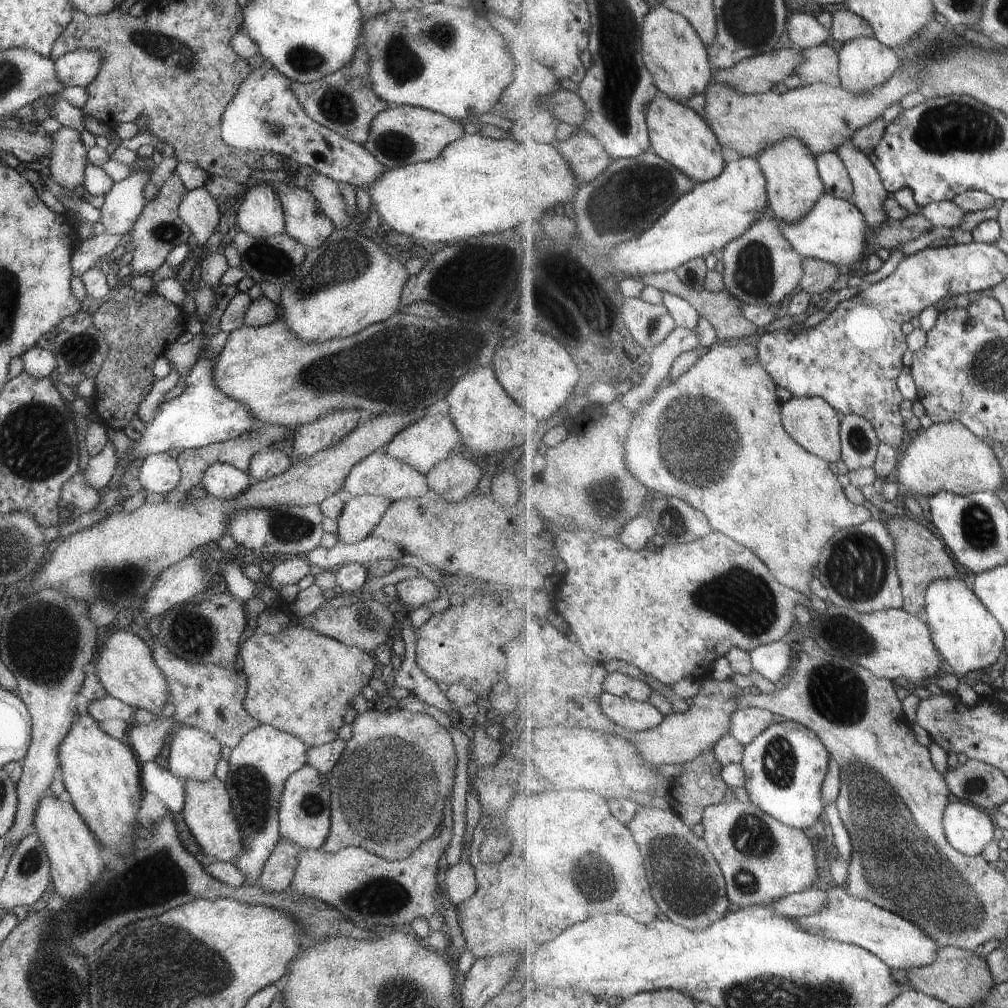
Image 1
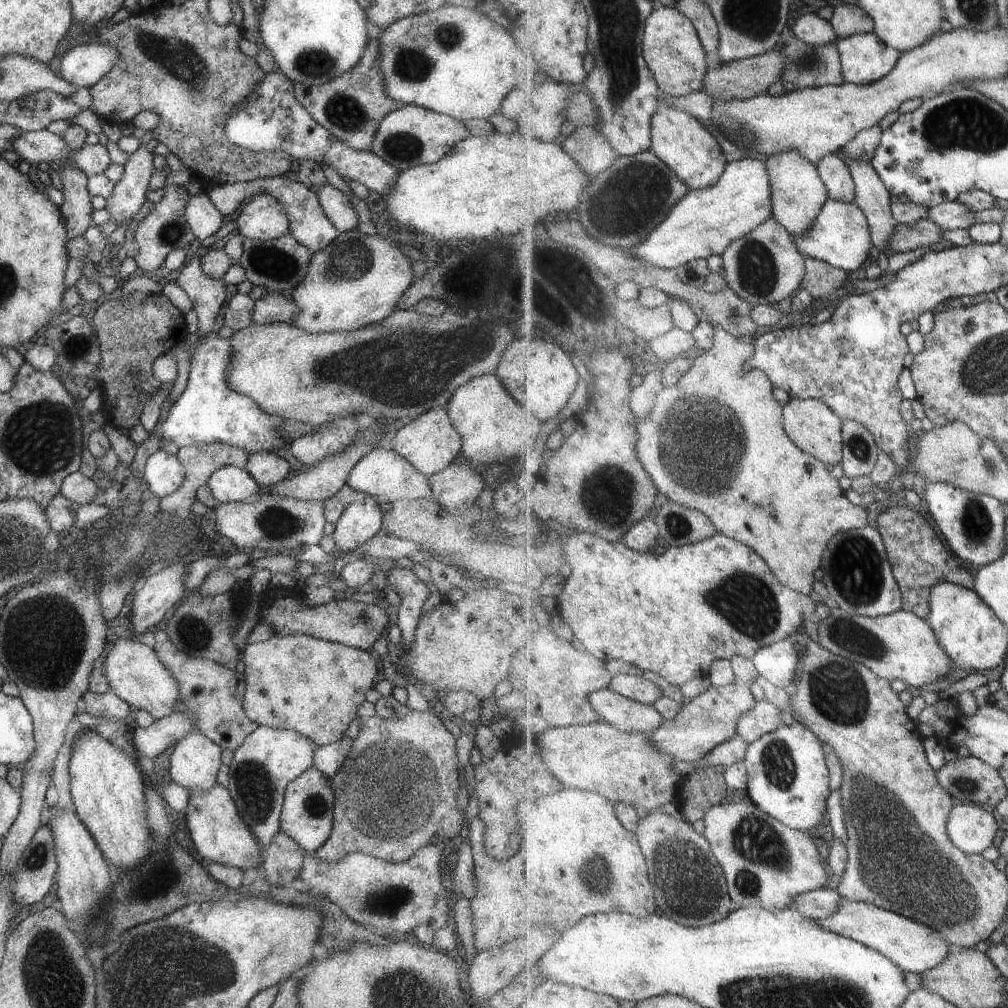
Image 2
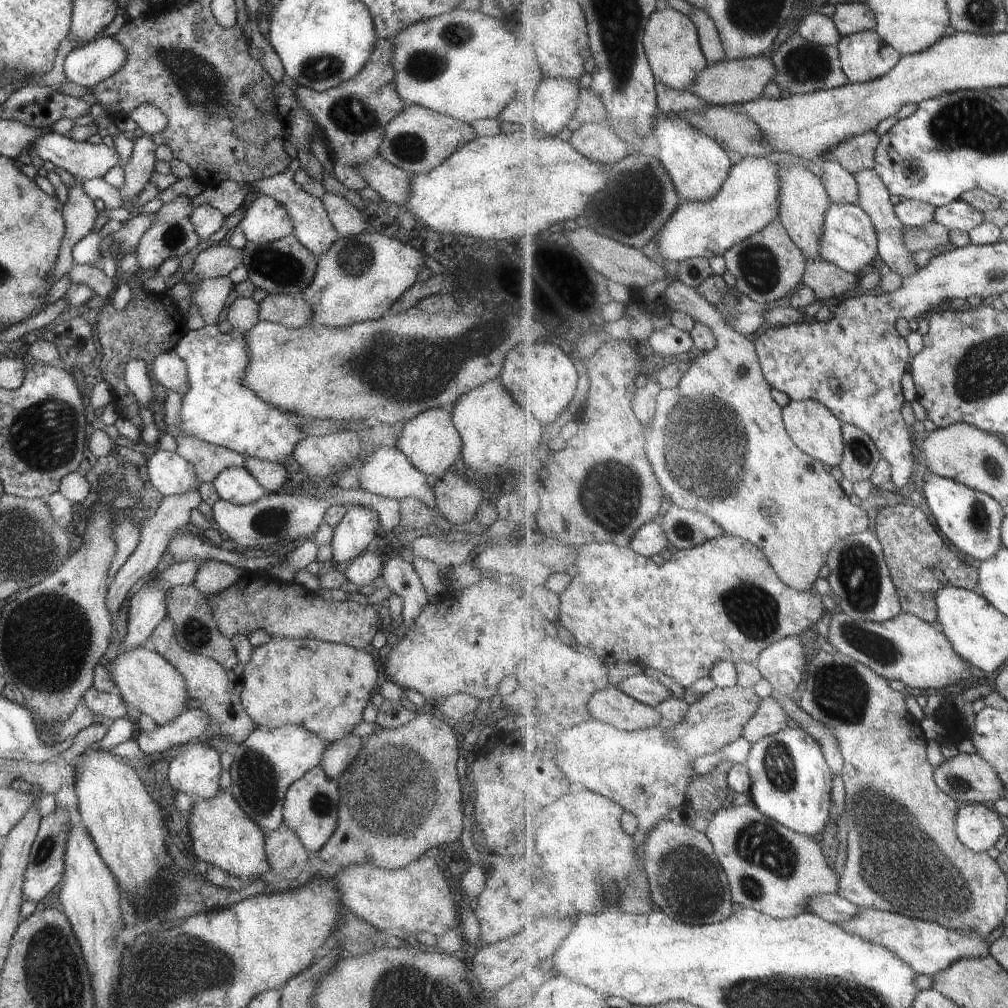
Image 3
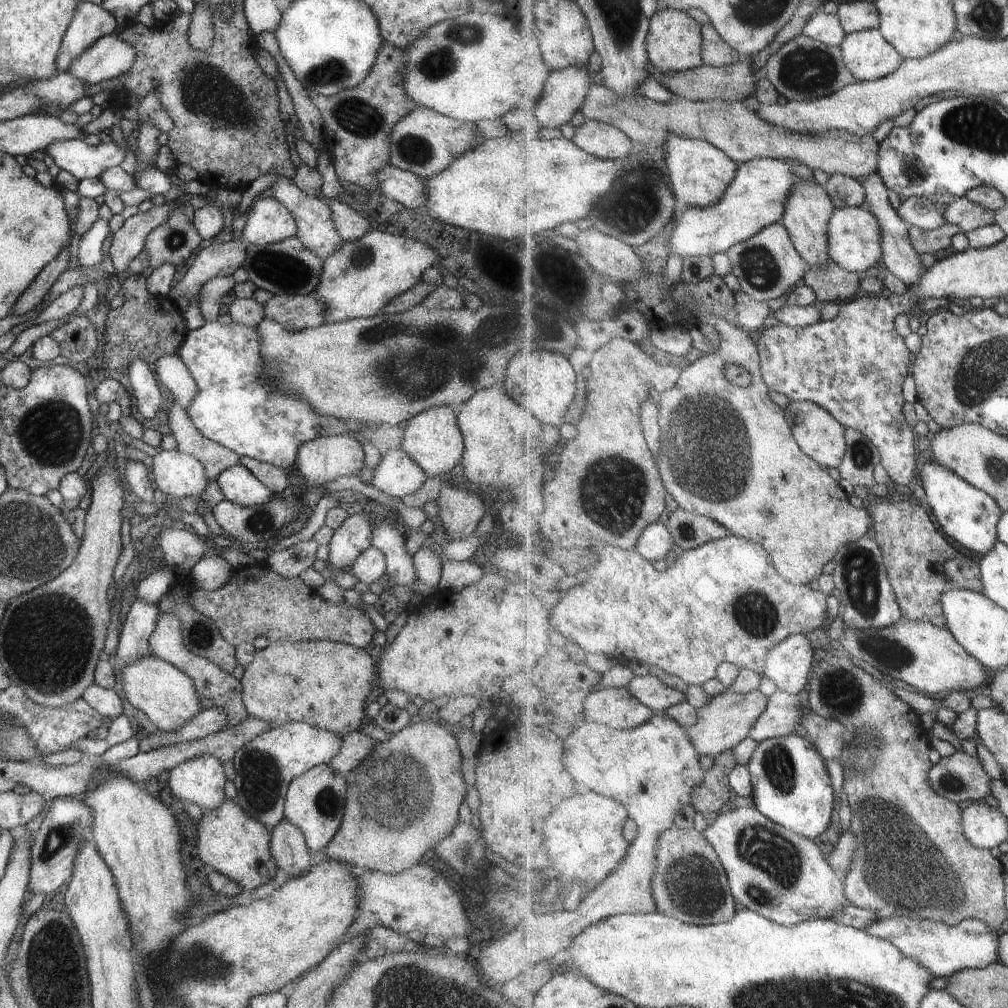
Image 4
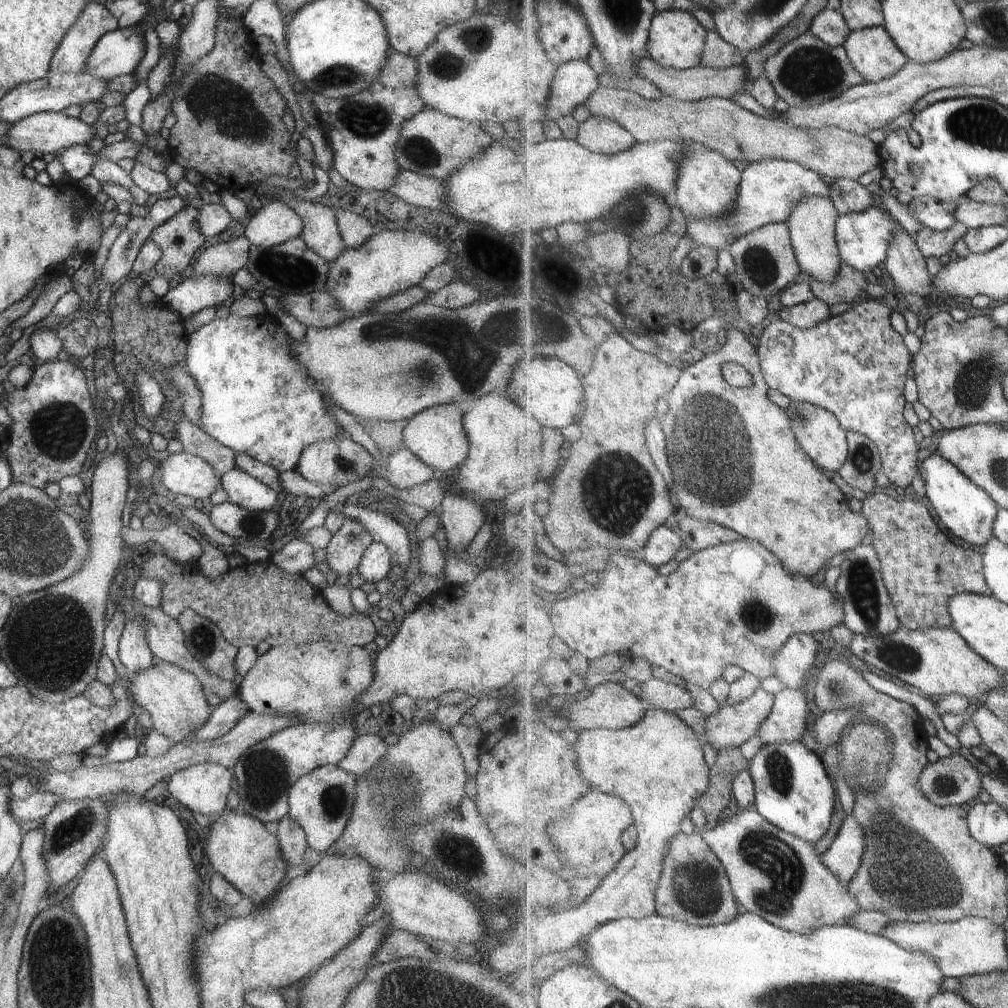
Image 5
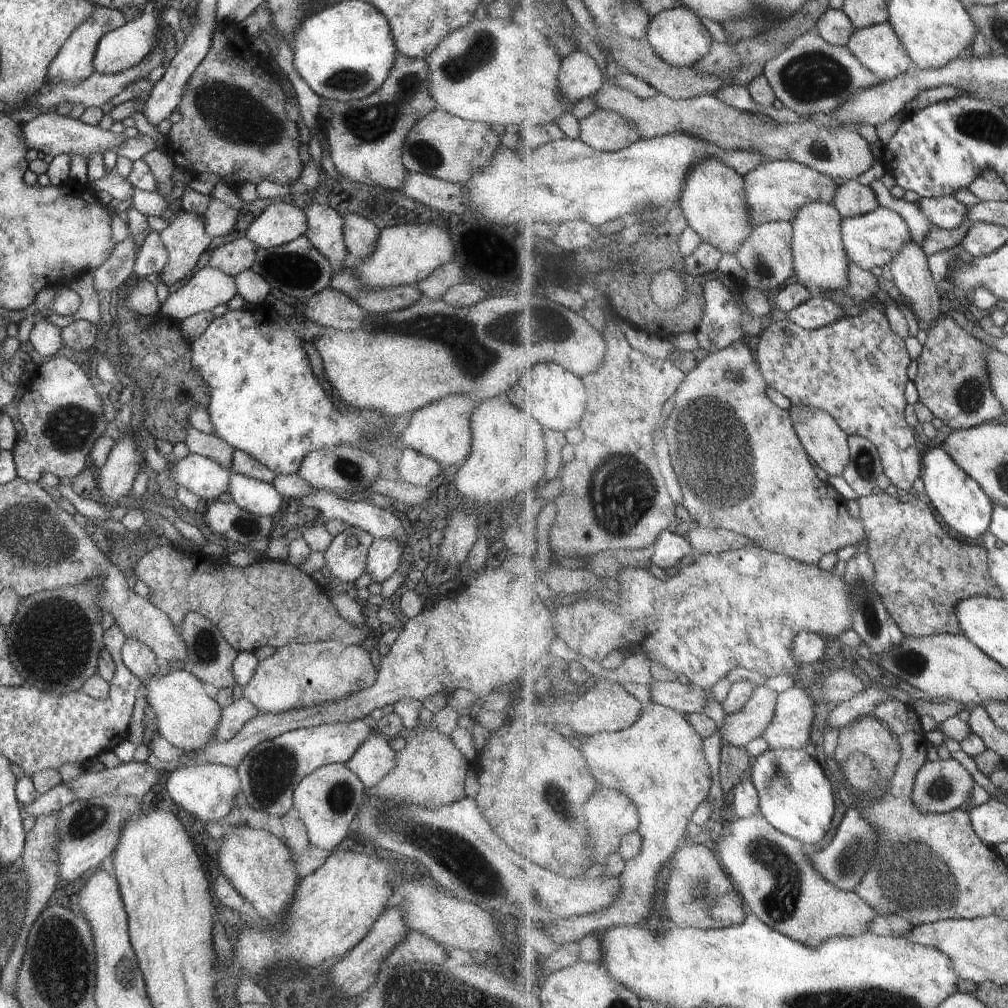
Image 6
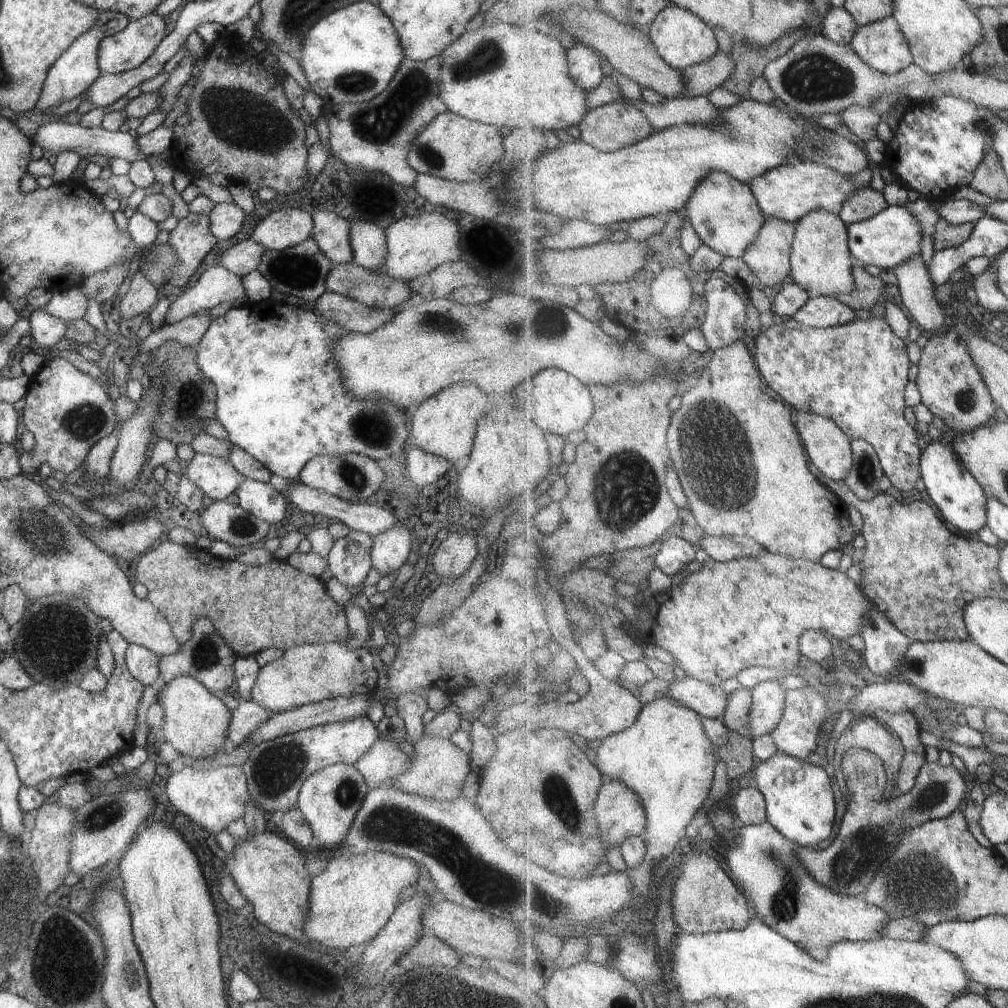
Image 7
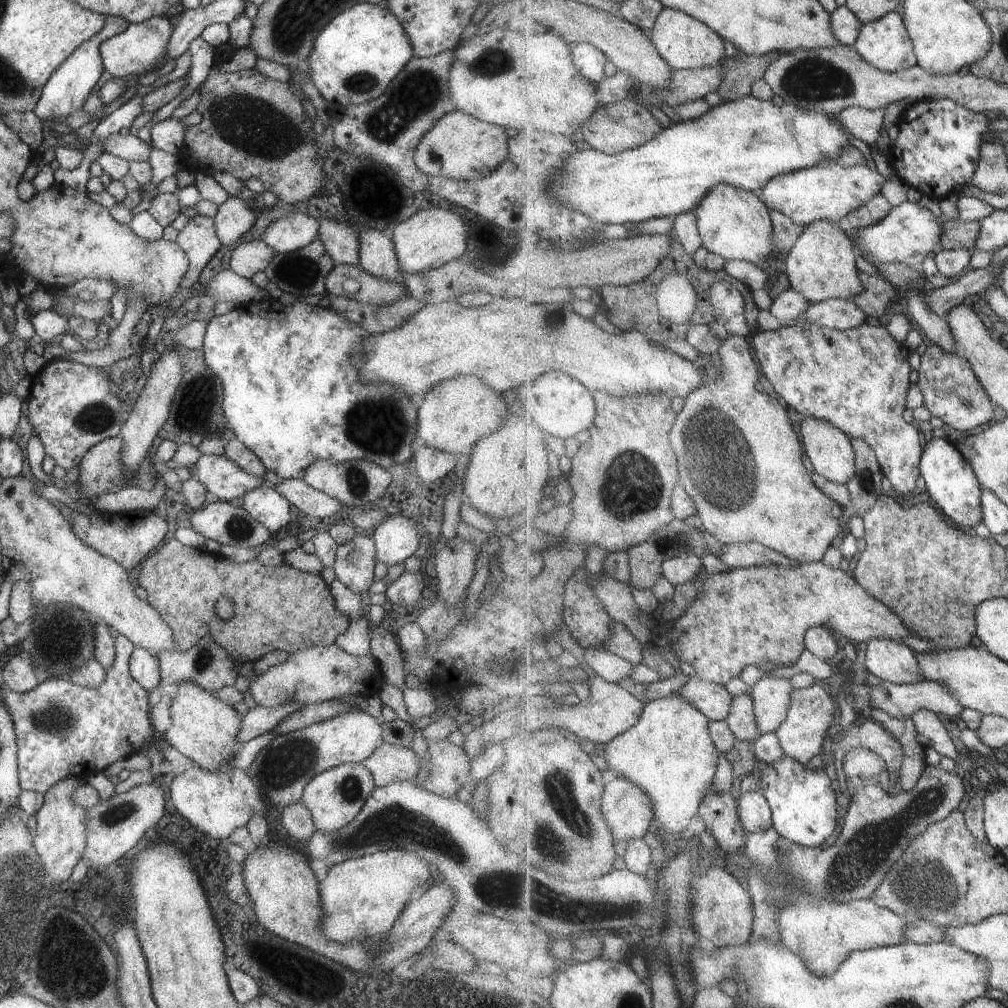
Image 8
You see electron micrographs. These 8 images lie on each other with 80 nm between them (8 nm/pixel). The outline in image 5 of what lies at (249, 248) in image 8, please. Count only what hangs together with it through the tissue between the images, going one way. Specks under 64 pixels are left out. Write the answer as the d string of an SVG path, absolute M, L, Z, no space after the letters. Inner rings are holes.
M242 236L205 247L195 260L191 277L211 273L216 277L231 278L247 262L250 246L250 242Z

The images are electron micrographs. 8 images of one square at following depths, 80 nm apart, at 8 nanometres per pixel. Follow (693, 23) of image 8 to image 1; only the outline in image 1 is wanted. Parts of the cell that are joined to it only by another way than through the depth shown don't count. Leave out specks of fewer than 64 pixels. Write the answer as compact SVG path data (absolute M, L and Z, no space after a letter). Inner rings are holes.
M663 5L655 7L645 17L641 42L644 63L661 94L683 104L695 95L706 94L714 78L708 48L685 16Z

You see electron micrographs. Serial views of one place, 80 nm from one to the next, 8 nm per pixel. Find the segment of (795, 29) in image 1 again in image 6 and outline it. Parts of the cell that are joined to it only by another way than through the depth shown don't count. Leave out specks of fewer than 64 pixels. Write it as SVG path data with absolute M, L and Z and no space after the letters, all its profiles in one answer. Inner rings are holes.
M827 9L818 22L819 34L832 45L847 47L857 30L843 9Z

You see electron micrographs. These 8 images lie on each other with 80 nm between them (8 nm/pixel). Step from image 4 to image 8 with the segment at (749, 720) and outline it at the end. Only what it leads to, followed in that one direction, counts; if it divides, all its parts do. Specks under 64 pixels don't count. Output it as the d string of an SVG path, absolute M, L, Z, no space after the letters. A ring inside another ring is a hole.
M765 676L751 691L754 696L757 726L761 734L777 733L787 720L791 704L792 682L785 678Z

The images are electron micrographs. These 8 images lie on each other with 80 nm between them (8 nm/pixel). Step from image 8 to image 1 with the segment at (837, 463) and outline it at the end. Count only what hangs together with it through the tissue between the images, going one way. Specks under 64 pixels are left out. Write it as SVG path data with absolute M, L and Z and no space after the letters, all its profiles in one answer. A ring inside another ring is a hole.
M792 397L783 403L783 423L785 430L810 453L829 462L842 460L842 442L840 439L841 413L833 408L823 397Z

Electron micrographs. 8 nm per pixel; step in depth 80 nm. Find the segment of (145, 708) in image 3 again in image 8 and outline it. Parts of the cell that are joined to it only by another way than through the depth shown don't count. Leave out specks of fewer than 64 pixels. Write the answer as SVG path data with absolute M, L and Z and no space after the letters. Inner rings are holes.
M179 682L176 685L176 695L171 699L168 708L171 726L158 737L158 742L175 748L187 757L190 764L204 770L217 772L218 769L228 767L227 763L236 754L233 745L237 742L235 738L241 715L193 682Z

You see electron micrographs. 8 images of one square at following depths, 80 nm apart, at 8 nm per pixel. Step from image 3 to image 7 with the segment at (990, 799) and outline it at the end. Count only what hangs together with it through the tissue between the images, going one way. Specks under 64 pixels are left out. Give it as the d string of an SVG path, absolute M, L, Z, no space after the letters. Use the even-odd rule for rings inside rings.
M928 761L921 769L916 786L911 792L883 802L851 794L847 811L840 824L839 835L830 847L814 850L813 847L804 847L797 843L792 845L798 859L816 882L843 896L863 896L872 886L880 868L889 862L892 854L900 846L904 835L929 821L955 814L965 794L965 778L955 766L945 767Z

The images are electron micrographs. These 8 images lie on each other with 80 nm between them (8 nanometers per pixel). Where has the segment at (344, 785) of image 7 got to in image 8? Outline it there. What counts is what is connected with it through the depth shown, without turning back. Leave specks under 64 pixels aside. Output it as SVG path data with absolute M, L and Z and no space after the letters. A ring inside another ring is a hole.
M344 763L313 776L299 802L309 810L317 832L333 834L355 818L375 788L371 774L360 763Z

